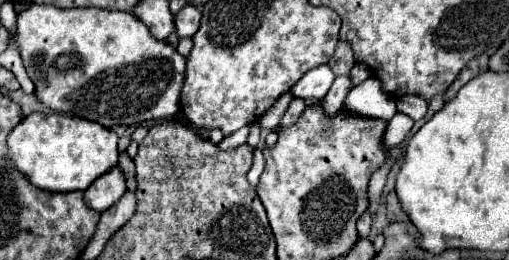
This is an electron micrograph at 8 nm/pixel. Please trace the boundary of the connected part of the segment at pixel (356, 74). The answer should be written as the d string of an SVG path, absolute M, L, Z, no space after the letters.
M355 64L353 66L353 70L351 70L351 74L349 74L349 78L351 78L351 86L357 86L357 84L361 84L365 78L370 76L370 69L367 64Z

